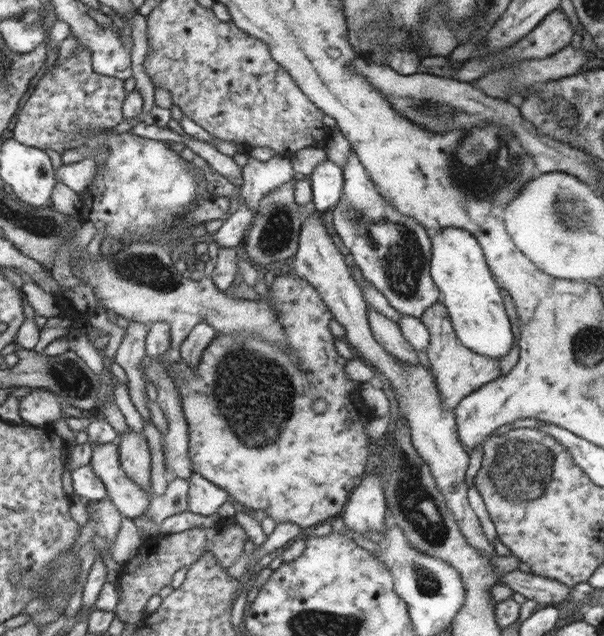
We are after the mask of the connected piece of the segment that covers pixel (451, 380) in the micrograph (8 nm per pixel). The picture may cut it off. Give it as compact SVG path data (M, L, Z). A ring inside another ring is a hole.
M440 301L431 304L419 319L429 332L428 347L425 347L422 360L435 376L436 388L440 392L441 403L445 409L454 409L464 396L499 378L498 359L480 356L462 346L451 327L446 307Z

